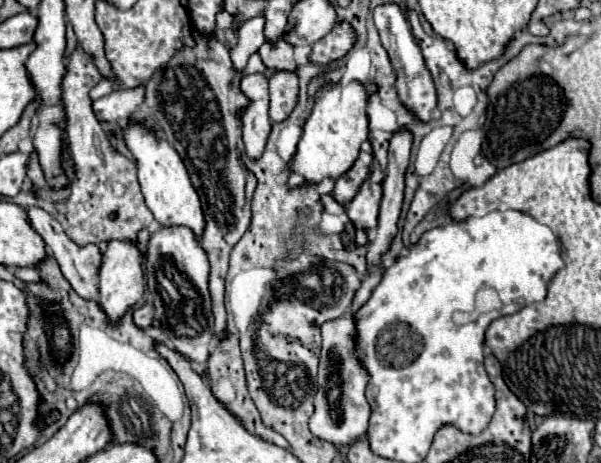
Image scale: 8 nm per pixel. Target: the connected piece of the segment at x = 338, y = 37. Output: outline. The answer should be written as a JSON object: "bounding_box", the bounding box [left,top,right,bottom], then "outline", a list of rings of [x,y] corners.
{"bounding_box":[308,21,358,65],"outline":[[[346,21],[336,23],[336,27],[324,39],[316,41],[310,47],[308,59],[316,65],[328,65],[336,59],[342,59],[356,45],[356,41],[358,41],[358,37],[350,23],[346,23]]]}

